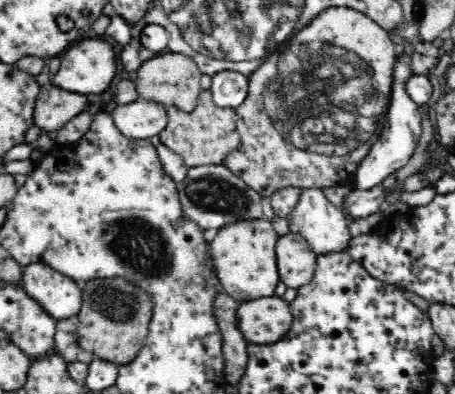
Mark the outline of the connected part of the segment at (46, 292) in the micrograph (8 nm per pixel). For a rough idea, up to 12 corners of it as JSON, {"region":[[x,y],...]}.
{"region":[[48,264],[22,267],[24,291],[54,320],[76,317],[82,285]]}

